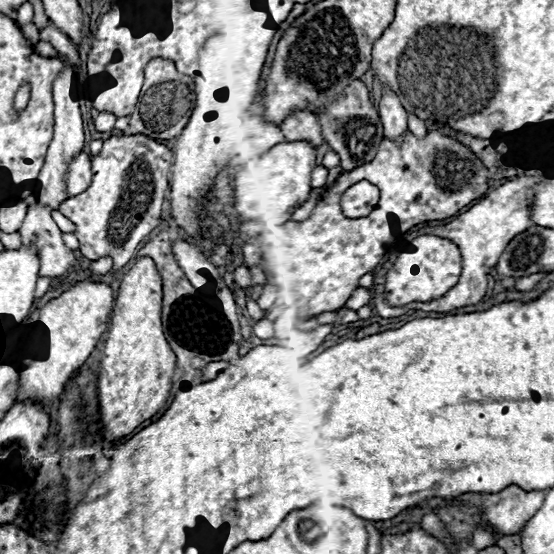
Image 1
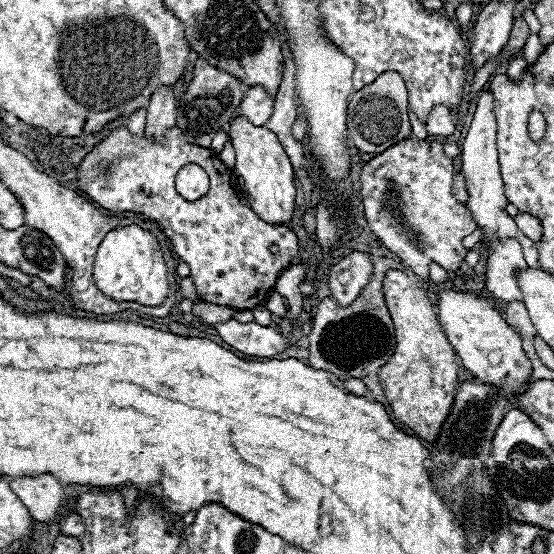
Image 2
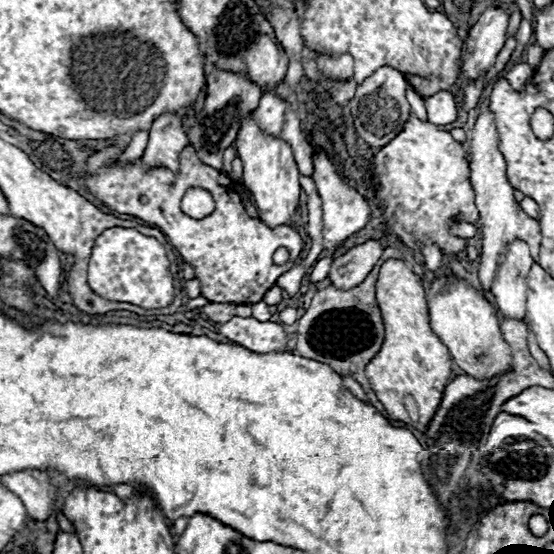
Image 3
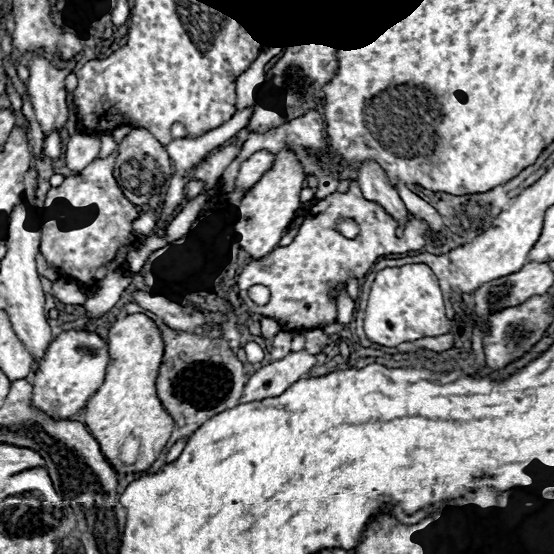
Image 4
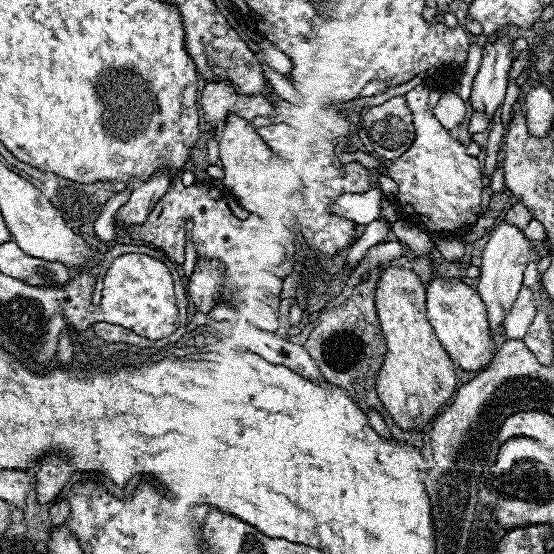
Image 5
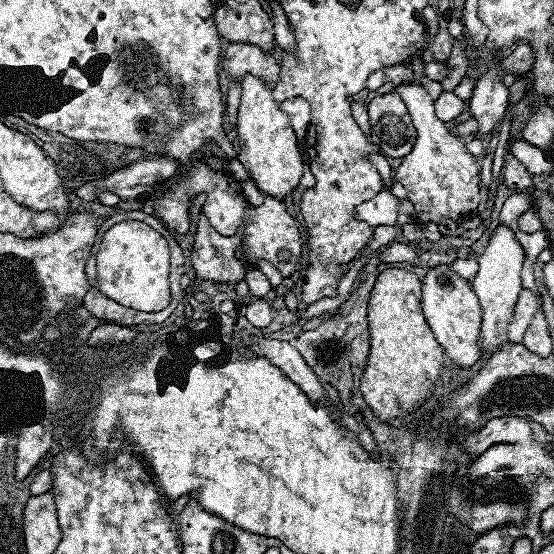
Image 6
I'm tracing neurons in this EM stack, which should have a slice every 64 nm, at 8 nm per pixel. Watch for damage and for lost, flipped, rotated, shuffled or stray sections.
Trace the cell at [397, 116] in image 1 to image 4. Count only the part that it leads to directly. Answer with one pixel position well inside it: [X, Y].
[374, 187]

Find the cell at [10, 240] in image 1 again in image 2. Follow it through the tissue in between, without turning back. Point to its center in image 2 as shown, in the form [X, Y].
[487, 203]

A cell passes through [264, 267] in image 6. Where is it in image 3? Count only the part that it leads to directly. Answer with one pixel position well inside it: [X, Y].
[273, 298]

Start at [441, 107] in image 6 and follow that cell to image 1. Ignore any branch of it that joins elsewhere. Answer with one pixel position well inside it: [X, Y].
[104, 122]

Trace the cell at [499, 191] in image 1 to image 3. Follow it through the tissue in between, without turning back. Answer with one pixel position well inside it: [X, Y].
[70, 221]

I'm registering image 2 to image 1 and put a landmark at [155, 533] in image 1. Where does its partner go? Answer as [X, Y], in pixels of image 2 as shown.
[392, 540]

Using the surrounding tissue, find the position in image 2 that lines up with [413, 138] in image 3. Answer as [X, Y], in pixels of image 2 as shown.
[405, 148]

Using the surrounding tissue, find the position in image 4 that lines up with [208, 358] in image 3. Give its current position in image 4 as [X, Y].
[324, 393]

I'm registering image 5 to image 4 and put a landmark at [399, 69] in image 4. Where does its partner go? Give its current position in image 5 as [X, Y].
[121, 44]

